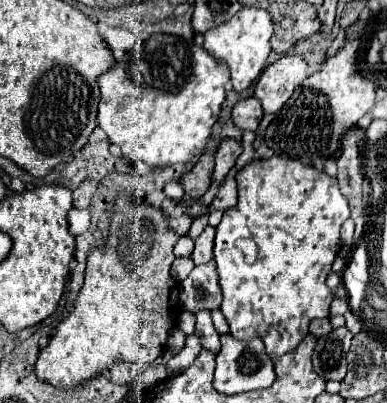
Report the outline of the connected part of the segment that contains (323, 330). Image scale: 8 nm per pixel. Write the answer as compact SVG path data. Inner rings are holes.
M317 319L317 321L311 321L309 331L311 331L315 337L325 337L325 335L329 335L329 333L333 331L333 327L331 327L329 319Z

